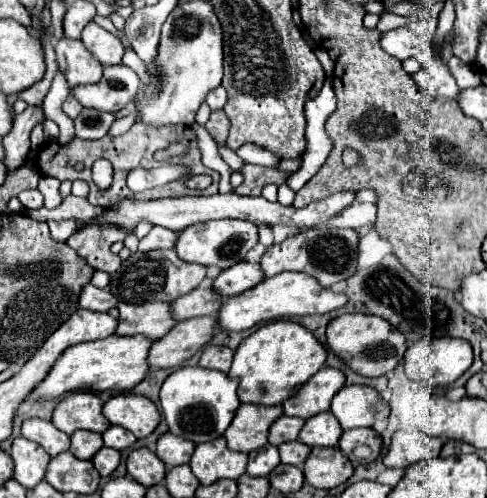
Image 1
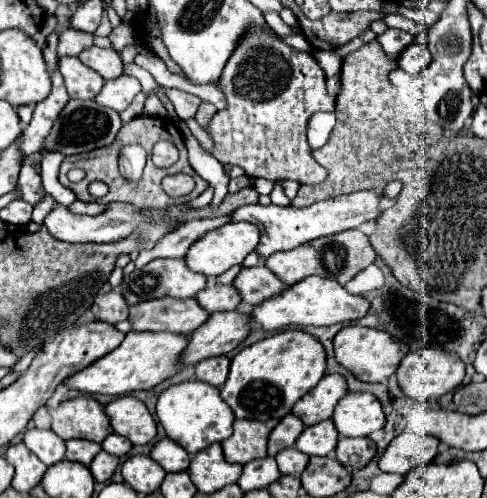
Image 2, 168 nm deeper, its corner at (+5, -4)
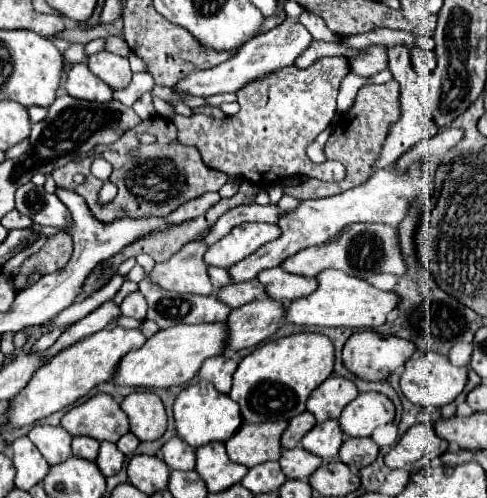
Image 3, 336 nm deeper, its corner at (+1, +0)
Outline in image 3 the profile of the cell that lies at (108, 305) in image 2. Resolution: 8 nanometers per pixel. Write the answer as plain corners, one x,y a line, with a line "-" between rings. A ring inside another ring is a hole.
136,290
136,292
132,292
132,294
128,294
124,300
122,300
122,304
120,304
120,312
124,314
124,316
132,316
132,318
136,318
136,320
144,320
146,318
146,300
144,300
144,296

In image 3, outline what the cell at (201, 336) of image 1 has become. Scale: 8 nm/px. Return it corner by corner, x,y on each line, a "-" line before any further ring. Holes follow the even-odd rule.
272,298
252,300
234,308
226,320
224,352
252,348
272,336
284,322
284,304

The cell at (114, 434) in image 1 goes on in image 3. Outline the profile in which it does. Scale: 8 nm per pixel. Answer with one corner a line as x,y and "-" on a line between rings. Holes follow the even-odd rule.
128,432
128,434
124,434
118,442
116,442
116,446
120,448
120,452
122,454
132,454
134,450
136,450
136,446
140,444
140,440
132,434
132,432

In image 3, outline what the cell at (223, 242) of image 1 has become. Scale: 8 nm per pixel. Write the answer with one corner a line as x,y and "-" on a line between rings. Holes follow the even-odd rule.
244,222
232,228
232,232
226,234
222,240
208,246
204,254
204,262
208,266
232,268
236,262
256,252
264,242
270,242
272,238
278,236
280,236
280,228
276,224

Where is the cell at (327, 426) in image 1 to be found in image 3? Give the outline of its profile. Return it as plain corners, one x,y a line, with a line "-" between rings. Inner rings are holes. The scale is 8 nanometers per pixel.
326,420
322,424
316,424
304,438
302,438
302,448
310,450
312,454
328,460
334,458
342,446
342,430
338,426
338,420

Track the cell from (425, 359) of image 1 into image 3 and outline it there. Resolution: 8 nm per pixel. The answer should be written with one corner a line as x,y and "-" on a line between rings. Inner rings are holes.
426,352
426,354
416,354
406,360
402,376
400,376
400,388
402,394
414,402
422,404
428,408
440,408
444,404
450,404
466,386
468,380
468,370
452,366
446,356
436,354
436,352

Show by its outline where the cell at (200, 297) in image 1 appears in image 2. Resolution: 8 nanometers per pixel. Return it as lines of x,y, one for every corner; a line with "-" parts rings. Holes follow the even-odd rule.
216,284
212,288
206,288
198,294
198,302
206,312
226,312
226,310
234,310
242,298
240,292
234,286
222,286

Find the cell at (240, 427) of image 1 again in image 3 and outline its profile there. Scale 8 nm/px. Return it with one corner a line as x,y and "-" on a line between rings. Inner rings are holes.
286,420
260,424
244,422
240,430
226,442
228,458
248,468
268,460
278,460
282,454
280,434
284,432
286,424

